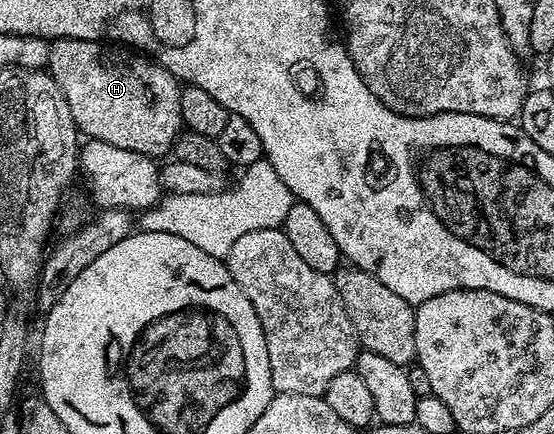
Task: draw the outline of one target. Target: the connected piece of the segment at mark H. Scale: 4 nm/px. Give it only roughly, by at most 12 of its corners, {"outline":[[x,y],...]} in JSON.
{"outline":[[54,39],[82,136],[168,156],[182,84],[148,55]]}

